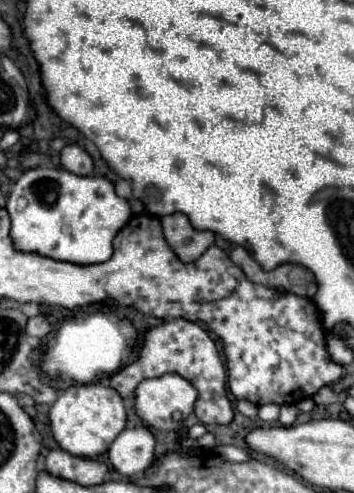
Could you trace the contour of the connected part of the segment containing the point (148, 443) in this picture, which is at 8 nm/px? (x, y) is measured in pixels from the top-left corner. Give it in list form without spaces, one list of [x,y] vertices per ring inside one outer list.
[[[145,425],[123,429],[109,447],[113,467],[127,477],[143,473],[155,459],[155,437]]]

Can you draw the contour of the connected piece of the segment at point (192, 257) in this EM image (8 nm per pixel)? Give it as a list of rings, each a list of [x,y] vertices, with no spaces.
[[[183,213],[163,217],[161,223],[167,243],[183,263],[197,261],[215,241],[215,235],[211,231],[195,231]]]

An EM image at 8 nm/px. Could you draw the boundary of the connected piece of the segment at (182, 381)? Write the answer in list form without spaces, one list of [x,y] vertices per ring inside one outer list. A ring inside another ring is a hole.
[[[167,373],[157,379],[141,381],[135,395],[137,395],[135,409],[145,425],[149,425],[153,429],[163,429],[163,431],[177,431],[183,427],[183,421],[195,411],[199,393],[185,377],[181,377],[177,373]]]

